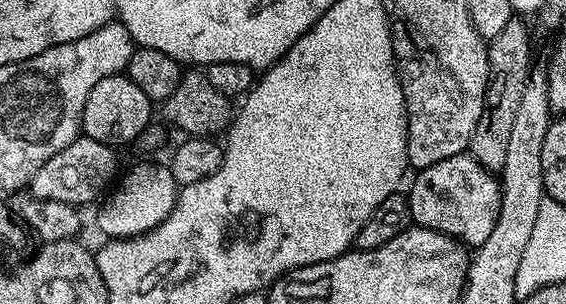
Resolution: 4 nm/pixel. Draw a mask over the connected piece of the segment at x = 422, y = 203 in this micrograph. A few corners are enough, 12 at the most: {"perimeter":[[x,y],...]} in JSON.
{"perimeter":[[471,154],[443,158],[407,189],[418,228],[480,248],[501,181]]}

